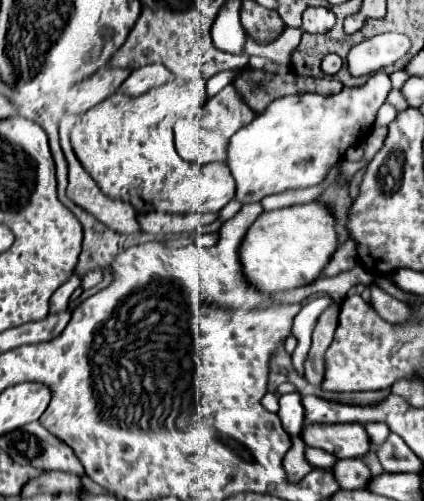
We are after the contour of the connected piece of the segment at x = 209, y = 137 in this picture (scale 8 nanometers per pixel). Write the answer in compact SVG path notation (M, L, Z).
M225 86L217 96L207 100L207 110L203 112L201 118L201 134L199 138L193 142L175 142L175 148L179 152L179 156L183 160L191 160L197 164L207 164L207 162L215 162L215 160L225 160L225 148L229 138L243 128L245 124L249 124L255 118L253 112L249 112L249 108L245 108L245 104L241 102L241 98L235 94L233 86Z

